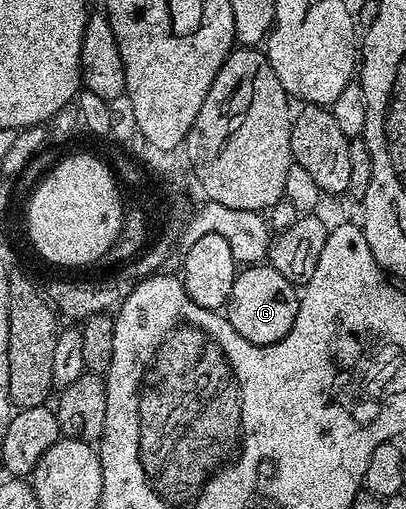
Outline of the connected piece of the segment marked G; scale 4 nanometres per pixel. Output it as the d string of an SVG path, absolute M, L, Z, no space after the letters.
M268 264L246 265L233 281L227 317L231 328L235 328L243 340L256 346L270 346L291 332L300 303L298 287L288 282L276 268Z

